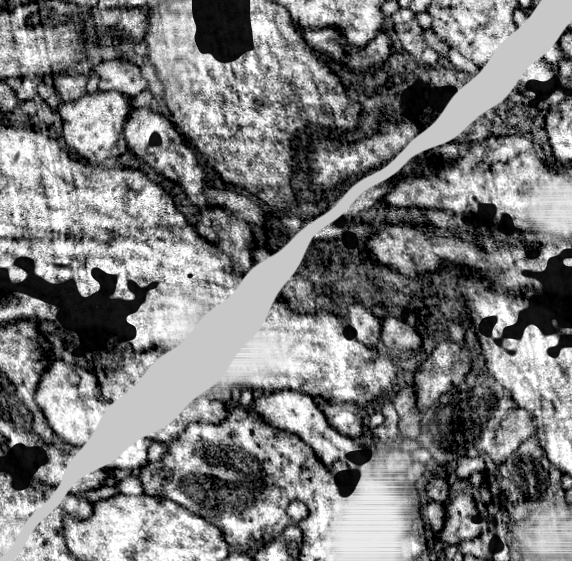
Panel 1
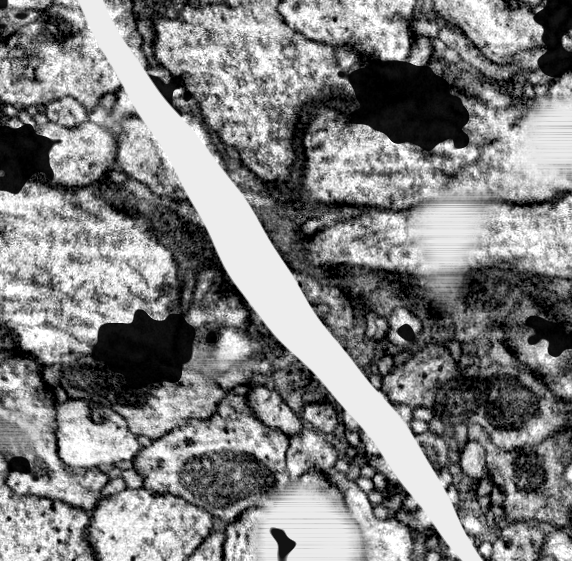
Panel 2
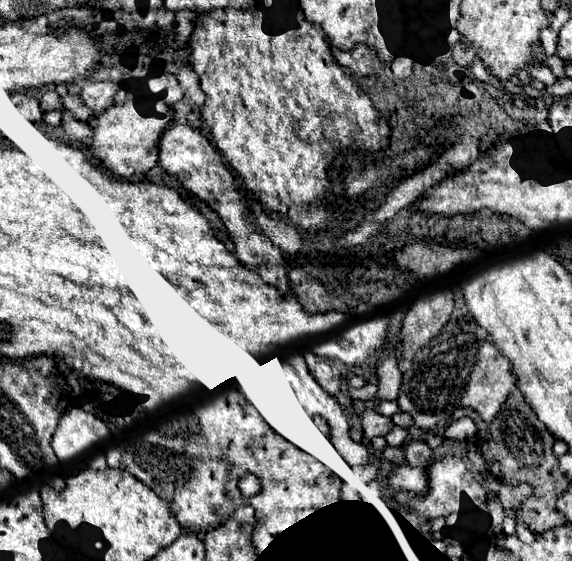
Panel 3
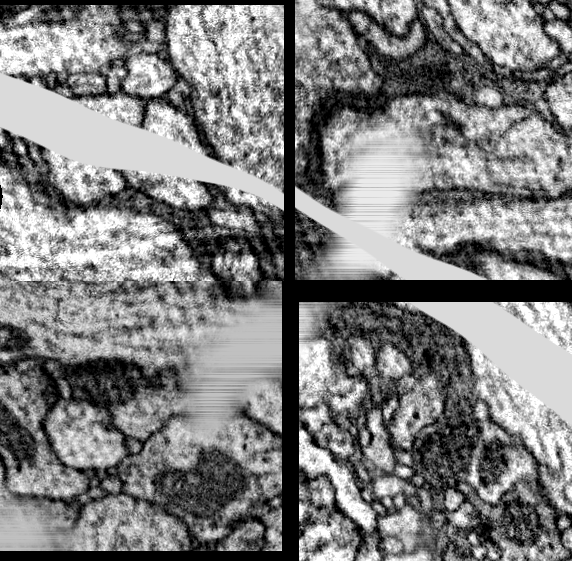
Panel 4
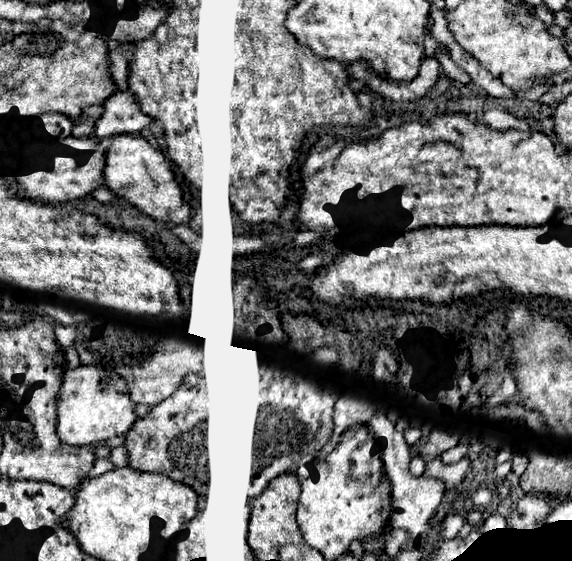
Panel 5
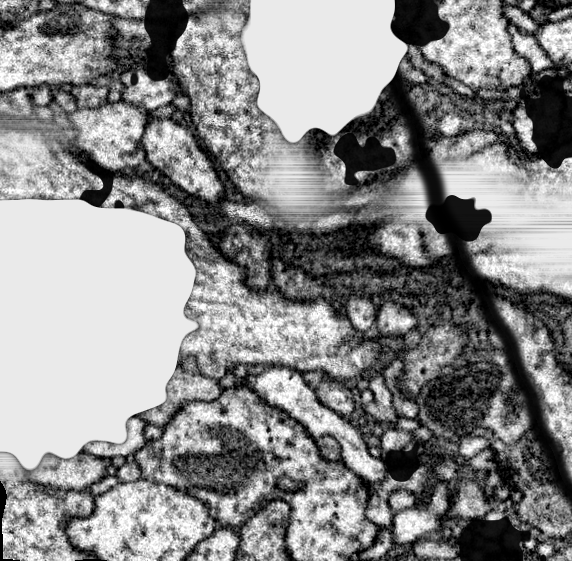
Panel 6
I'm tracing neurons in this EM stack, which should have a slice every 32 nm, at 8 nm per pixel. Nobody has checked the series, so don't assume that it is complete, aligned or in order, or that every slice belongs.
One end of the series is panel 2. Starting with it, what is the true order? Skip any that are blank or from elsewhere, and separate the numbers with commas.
2, 5, 4, 6, 1, 3

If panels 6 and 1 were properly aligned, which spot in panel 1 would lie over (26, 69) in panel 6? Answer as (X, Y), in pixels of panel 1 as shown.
(7, 62)

